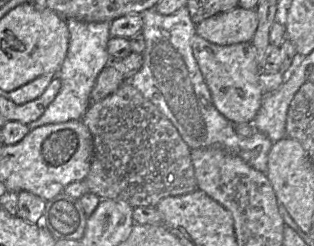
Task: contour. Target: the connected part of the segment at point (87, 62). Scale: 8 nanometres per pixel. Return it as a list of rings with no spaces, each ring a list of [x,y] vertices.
[[[75,19],[66,20],[70,33],[69,47],[56,77],[61,80],[61,89],[46,108],[42,116],[28,124],[29,130],[71,120],[81,120],[91,106],[90,94],[101,71],[112,61],[107,44],[110,36],[110,22],[87,23]]]

